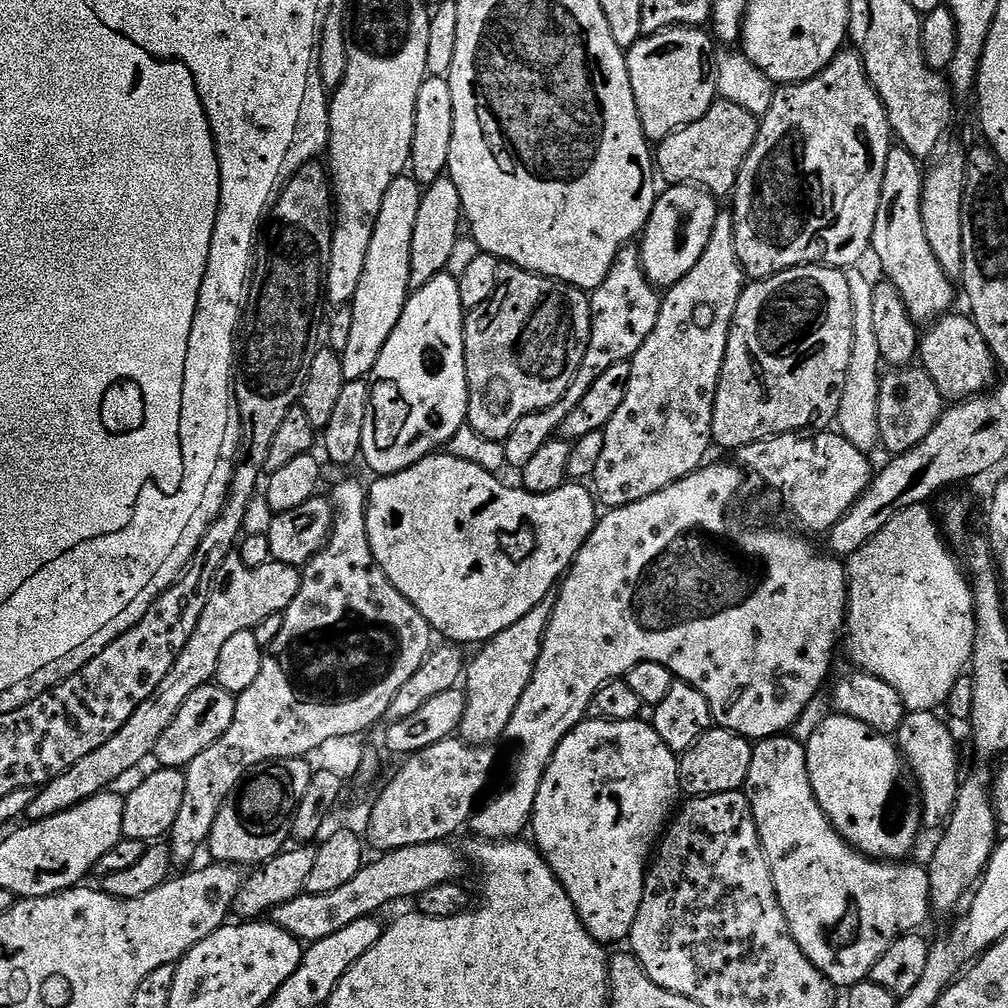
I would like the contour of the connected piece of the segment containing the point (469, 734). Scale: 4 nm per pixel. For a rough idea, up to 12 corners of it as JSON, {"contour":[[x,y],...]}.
{"contour":[[550,594],[487,641],[462,680],[465,744],[503,737],[554,614]]}

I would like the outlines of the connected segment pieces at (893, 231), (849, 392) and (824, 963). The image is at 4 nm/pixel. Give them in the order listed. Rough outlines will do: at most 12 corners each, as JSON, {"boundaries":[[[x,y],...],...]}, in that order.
{"boundaries":[[[886,154],[871,255],[917,325],[958,296],[922,226],[925,169]],[[845,269],[854,349],[839,404],[841,435],[863,452],[879,445],[881,351],[875,285]],[[755,741],[743,791],[794,942],[837,989],[933,911],[818,806],[805,745]]]}

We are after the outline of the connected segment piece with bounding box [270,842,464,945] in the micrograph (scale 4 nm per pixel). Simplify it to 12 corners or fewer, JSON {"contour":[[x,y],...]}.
{"contour":[[448,842],[377,855],[338,890],[270,913],[305,945],[459,881]]}

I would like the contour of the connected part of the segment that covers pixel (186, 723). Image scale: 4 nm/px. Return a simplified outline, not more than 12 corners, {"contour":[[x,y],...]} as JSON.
{"contour":[[198,686],[152,751],[187,769],[234,722],[236,696]]}

